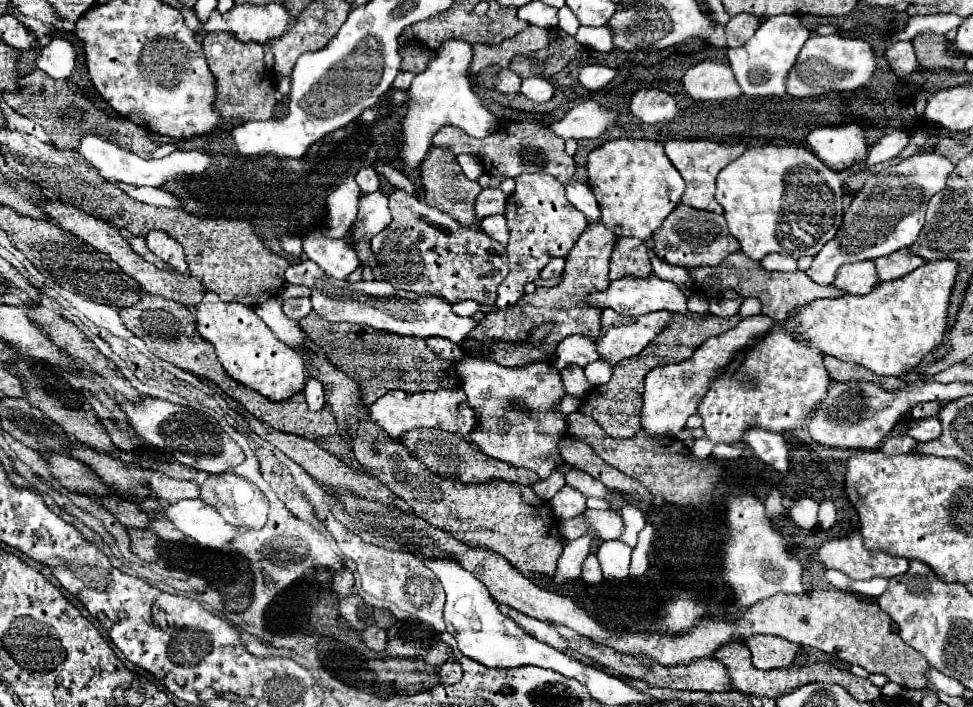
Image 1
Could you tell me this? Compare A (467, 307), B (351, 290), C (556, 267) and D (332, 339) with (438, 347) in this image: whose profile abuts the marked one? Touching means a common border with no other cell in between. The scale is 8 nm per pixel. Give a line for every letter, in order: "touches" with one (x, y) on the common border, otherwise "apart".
A: apart
B: touches (444, 338)
C: apart
D: touches (435, 353)

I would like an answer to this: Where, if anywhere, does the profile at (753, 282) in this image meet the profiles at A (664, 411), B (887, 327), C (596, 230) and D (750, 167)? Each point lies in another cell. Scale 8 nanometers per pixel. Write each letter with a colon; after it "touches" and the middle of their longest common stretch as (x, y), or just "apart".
A: touches (769, 317)
B: touches (812, 301)
C: apart
D: touches (749, 256)

